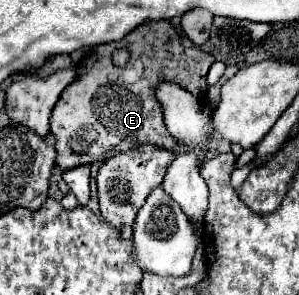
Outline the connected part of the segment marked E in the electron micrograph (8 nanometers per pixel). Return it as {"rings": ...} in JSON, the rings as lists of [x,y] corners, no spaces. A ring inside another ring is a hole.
{"rings":[[[166,19],[144,21],[119,42],[96,45],[94,51],[82,61],[82,67],[78,67],[74,83],[62,91],[52,111],[50,133],[56,137],[56,165],[66,171],[78,165],[96,163],[106,155],[110,159],[146,143],[168,151],[178,149],[164,127],[154,87],[160,77],[164,77],[180,81],[186,91],[202,99],[206,95],[206,73],[212,63],[214,57],[210,53],[184,45],[176,27]],[[118,47],[128,47],[132,53],[126,67],[112,65],[110,55]]]}

